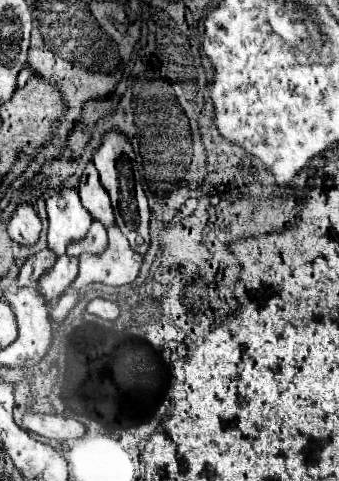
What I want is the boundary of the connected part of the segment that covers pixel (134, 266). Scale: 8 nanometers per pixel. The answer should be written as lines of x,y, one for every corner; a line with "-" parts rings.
114,226
108,230
108,248
104,252
104,256
84,256
80,258
80,274
78,278
70,284
70,288
64,292
64,296
60,296
56,308
50,310
50,320
54,324
62,324
68,316
68,312
78,304
78,298
82,294
82,290
90,284
108,284
108,286
126,286
132,284
140,272
142,266
142,258
136,256
136,252
132,252
132,248
128,248
128,240
124,240
124,234

